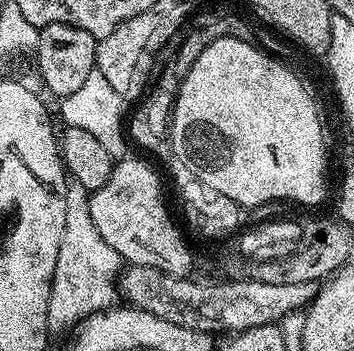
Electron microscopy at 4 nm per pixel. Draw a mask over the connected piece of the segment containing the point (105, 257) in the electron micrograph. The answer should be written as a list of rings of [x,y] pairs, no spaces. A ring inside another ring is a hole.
[[[75,183],[69,184],[66,191],[66,231],[62,231],[62,247],[58,247],[58,263],[56,270],[52,276],[52,290],[50,291],[50,307],[48,308],[48,327],[53,334],[64,333],[75,330],[76,326],[81,321],[85,321],[88,317],[95,313],[100,313],[103,309],[111,309],[117,304],[116,301],[116,285],[118,289],[118,282],[122,277],[122,259],[118,255],[118,251],[114,251],[114,247],[110,247],[110,243],[106,243],[106,239],[102,239],[102,235],[98,231],[98,227],[94,227],[94,219],[90,219],[90,203],[88,202],[90,193],[89,190],[84,189],[81,185]]]

